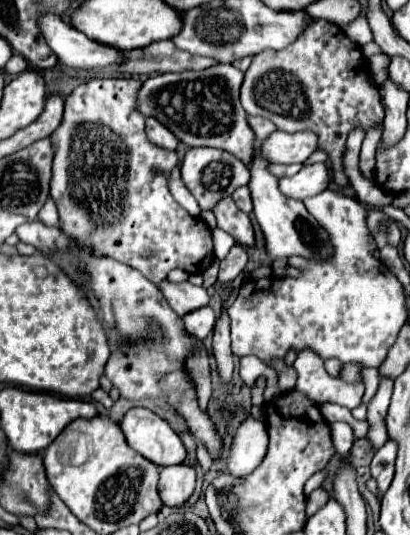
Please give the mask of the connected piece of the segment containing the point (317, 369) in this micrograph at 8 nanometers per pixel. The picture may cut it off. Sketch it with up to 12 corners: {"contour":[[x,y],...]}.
{"contour":[[312,350],[298,354],[296,390],[316,404],[356,408],[362,382],[344,382],[324,370]]}

